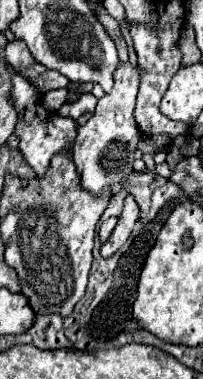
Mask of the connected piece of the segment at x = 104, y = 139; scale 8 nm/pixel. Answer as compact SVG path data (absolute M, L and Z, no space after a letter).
M120 61L114 71L114 89L106 93L102 99L98 99L94 113L88 117L84 125L78 127L78 135L72 145L74 163L76 169L80 171L82 187L94 195L98 195L104 187L112 187L112 191L118 191L116 183L120 183L122 179L126 179L126 183L146 183L146 185L154 181L154 175L150 173L132 175L134 151L140 141L140 131L134 123L134 105L140 87L140 77L142 77L140 65Z

